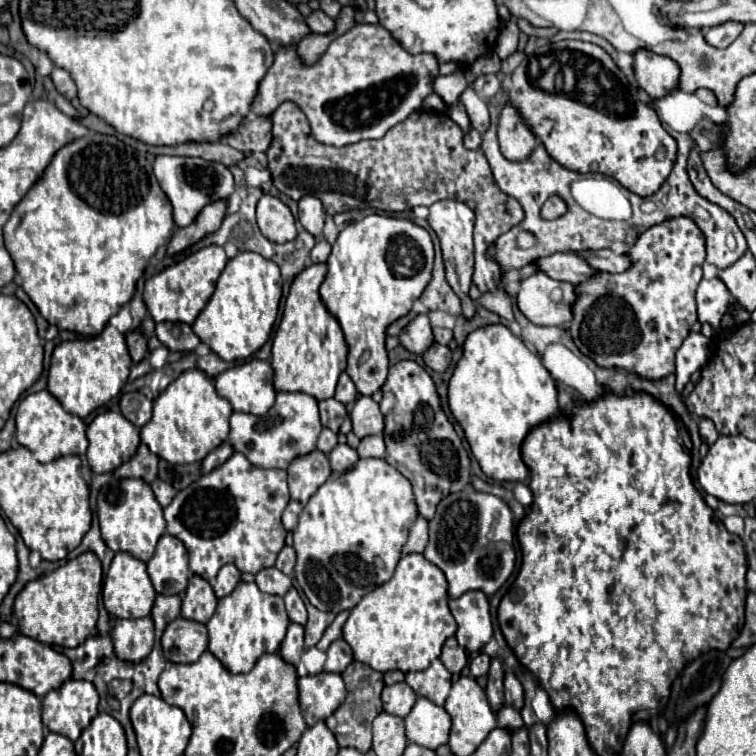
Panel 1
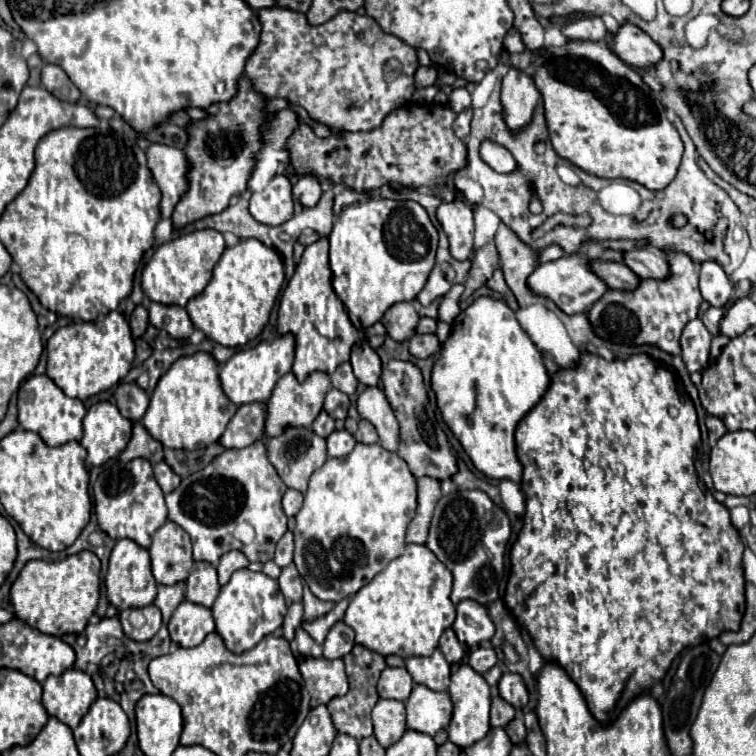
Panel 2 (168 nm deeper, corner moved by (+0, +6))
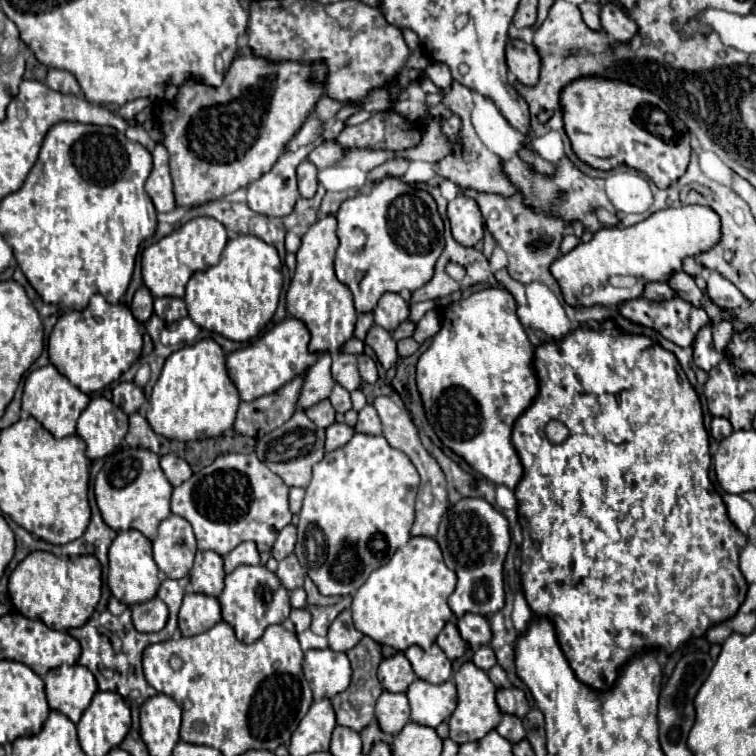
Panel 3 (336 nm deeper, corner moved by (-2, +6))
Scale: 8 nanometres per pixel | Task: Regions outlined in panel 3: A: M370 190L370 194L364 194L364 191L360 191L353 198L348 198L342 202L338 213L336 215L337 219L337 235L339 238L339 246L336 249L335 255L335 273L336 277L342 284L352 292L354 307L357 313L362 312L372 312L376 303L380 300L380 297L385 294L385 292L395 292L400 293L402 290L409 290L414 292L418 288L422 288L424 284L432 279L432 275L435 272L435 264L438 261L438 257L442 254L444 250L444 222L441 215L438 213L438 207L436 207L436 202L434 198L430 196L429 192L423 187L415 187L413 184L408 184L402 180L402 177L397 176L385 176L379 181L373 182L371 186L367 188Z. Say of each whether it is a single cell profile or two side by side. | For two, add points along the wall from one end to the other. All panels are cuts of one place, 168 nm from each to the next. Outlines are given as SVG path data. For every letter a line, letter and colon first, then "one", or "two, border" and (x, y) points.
A: one

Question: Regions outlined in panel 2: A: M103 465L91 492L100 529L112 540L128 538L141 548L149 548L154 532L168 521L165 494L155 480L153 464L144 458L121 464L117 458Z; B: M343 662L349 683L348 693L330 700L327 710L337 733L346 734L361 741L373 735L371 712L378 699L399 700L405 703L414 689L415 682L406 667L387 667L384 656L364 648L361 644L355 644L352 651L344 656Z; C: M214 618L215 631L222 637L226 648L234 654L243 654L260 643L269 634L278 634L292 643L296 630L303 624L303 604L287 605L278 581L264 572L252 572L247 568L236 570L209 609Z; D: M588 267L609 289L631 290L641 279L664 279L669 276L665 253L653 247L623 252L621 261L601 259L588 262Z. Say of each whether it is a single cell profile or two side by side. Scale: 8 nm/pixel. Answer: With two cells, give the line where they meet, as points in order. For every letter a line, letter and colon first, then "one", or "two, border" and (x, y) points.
A: one
B: two, border (387, 667), (377, 680), (376, 691), (379, 697)
C: two, border (288, 605), (283, 619), (279, 632)
D: two, border (620, 263), (627, 265), (641, 278)

